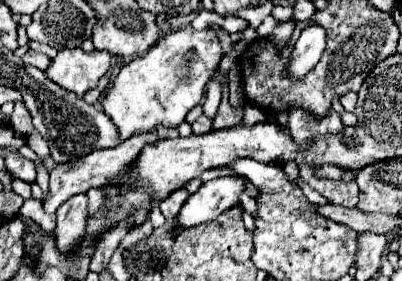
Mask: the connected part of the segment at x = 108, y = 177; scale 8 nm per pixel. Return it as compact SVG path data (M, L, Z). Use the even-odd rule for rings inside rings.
M156 132L138 134L138 136L132 136L132 138L124 140L124 142L120 142L116 148L96 150L96 152L90 152L86 158L78 158L78 160L66 162L66 164L58 164L50 172L50 194L48 194L48 200L44 202L44 210L48 214L55 214L56 208L62 202L66 202L68 198L72 198L74 194L88 192L90 188L102 188L102 186L108 186L110 182L120 180L126 174L126 170L136 162L136 158L142 152L142 148L146 144L154 144L154 142L158 142L158 134Z

